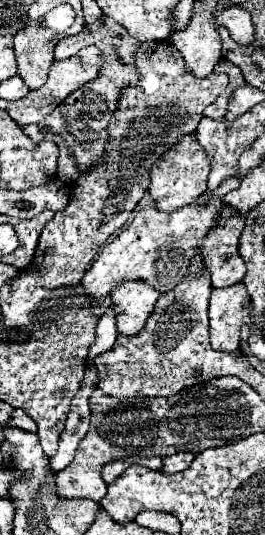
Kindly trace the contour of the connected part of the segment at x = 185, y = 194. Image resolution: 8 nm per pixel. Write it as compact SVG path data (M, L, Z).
M185 135L175 147L171 147L153 165L149 193L161 211L171 213L171 211L191 203L197 195L201 195L207 189L207 175L209 175L209 157L203 153L199 141L193 135Z

